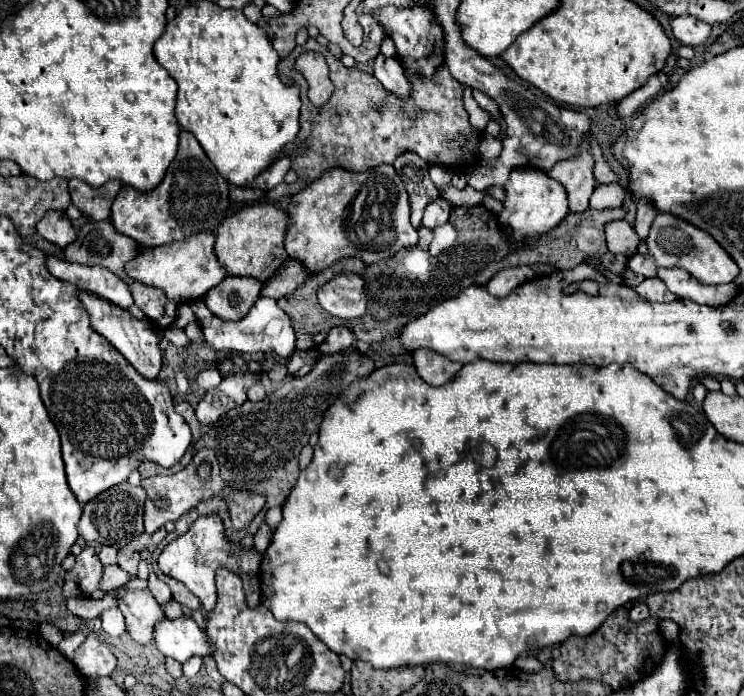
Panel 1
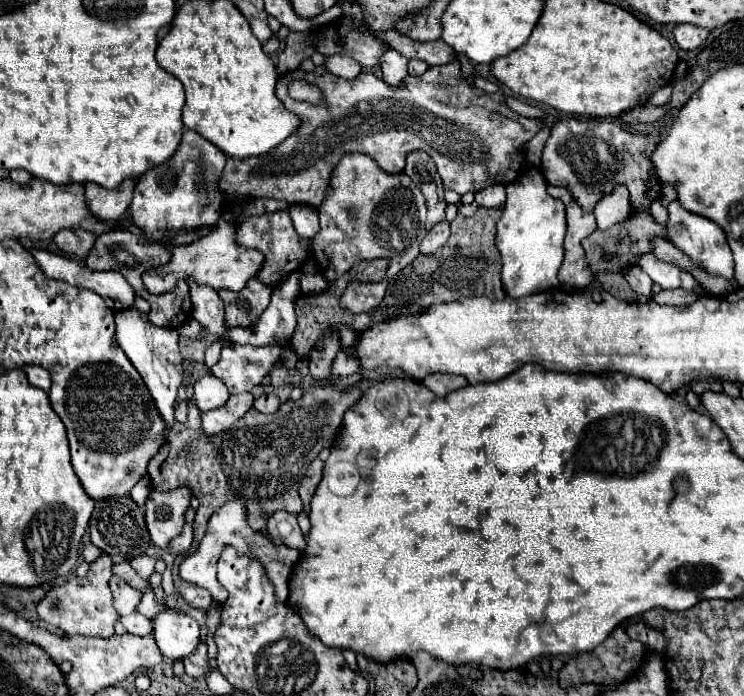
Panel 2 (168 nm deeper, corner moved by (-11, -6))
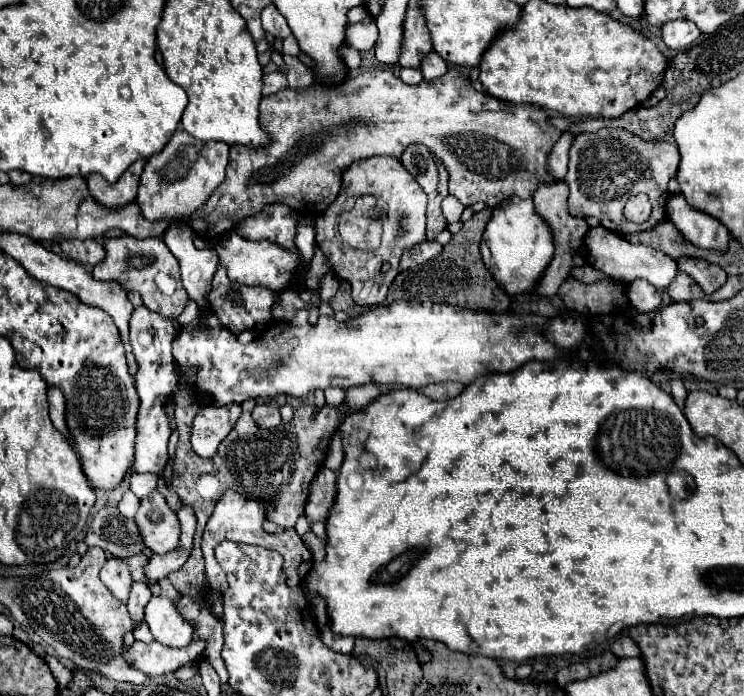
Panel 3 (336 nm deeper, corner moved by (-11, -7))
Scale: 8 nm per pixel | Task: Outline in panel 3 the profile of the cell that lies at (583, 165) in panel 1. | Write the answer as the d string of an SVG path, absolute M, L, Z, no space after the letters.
M565 180L539 184L535 194L533 194L535 210L549 222L549 226L553 230L553 236L555 236L555 256L553 256L551 264L547 266L547 270L545 270L545 274L543 274L543 278L539 280L539 286L537 286L537 294L541 294L541 296L555 296L559 286L571 276L571 270L587 264L585 236L589 232L589 224L583 218L575 218L567 212L567 196L569 196L569 188L567 188Z

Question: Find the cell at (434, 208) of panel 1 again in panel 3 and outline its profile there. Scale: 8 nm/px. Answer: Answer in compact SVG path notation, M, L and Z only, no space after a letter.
M425 240L423 244L417 244L413 246L411 250L403 252L403 258L401 258L401 270L407 270L407 268L413 268L413 266L419 266L435 256L439 256L443 250L443 246L437 242L437 240Z

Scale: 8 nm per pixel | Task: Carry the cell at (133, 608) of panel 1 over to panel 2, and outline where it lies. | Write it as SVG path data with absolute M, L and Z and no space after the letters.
M111 577L109 581L109 587L111 587L111 593L113 593L113 599L115 599L115 609L119 615L129 615L135 611L137 603L141 601L141 595L139 591L131 591L131 587L127 587L127 583L123 583L123 579L119 577Z

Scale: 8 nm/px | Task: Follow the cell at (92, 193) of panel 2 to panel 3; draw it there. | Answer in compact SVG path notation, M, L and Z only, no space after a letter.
M145 160L135 162L131 168L127 168L127 172L115 184L109 184L99 174L91 174L87 178L91 196L97 200L97 204L111 208L111 210L119 210L125 204L131 204L137 196L137 184L139 184L143 166L145 166Z

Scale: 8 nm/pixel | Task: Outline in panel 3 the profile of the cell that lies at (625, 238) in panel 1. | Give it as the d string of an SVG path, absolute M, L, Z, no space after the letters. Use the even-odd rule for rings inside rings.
M683 258L683 260L677 260L677 266L679 270L687 272L701 288L705 294L713 294L717 288L721 288L725 282L727 282L727 274L723 268L715 266L715 264L709 264L707 260L699 260L699 258ZM709 278L715 278L715 282L711 284Z

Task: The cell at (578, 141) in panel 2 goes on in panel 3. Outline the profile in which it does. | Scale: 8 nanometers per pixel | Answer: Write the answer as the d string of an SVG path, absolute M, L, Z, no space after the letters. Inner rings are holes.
M601 128L599 132L591 134L577 134L571 144L569 152L569 172L565 182L571 188L569 196L569 212L571 216L587 218L595 216L601 224L617 234L629 234L639 230L653 228L659 220L665 218L665 202L669 198L667 182L677 172L679 152L673 142L655 140L647 142L627 130L617 128ZM645 192L651 198L651 220L643 224L635 224L623 216L625 200L631 194Z

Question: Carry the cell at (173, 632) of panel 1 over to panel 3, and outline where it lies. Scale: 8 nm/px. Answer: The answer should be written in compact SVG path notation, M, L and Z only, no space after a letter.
M151 598L151 602L145 606L145 622L159 644L183 648L193 640L193 626L179 616L175 604L167 598Z

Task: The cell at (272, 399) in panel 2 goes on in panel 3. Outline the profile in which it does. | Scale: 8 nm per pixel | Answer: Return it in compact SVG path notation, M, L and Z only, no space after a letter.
M257 404L253 410L253 420L261 426L261 428L275 428L281 422L281 414L279 414L279 406L277 404Z

